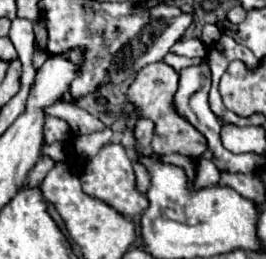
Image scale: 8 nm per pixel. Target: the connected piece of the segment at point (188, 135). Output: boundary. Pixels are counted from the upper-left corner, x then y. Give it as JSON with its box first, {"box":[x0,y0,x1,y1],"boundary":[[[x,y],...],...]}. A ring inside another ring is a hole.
{"box":[128,61,206,159],"boundary":[[[158,61],[152,65],[146,65],[136,81],[130,85],[128,89],[128,99],[138,105],[140,115],[148,117],[156,123],[156,131],[154,131],[154,141],[152,141],[152,149],[156,155],[170,155],[170,153],[180,153],[192,159],[198,159],[204,151],[206,151],[206,137],[202,137],[202,133],[198,133],[198,129],[194,129],[194,125],[190,125],[190,121],[186,121],[174,105],[174,95],[178,91],[178,71],[174,71],[170,65]]]}

